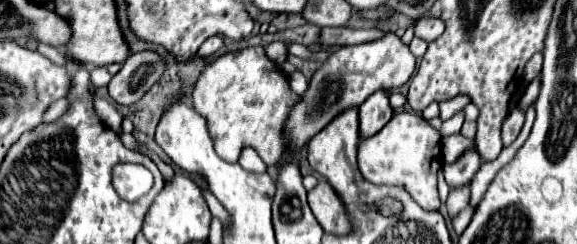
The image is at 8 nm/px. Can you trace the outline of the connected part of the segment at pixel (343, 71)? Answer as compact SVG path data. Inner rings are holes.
M385 32L373 42L337 48L331 58L313 74L309 90L301 96L299 104L295 104L293 112L289 114L289 122L285 126L285 130L289 132L289 144L301 148L341 110L359 106L363 100L367 100L373 92L381 88L393 90L403 86L413 76L413 72L415 56L411 54L409 46L403 44L403 40L393 32Z

